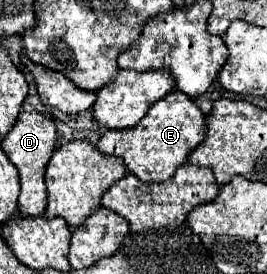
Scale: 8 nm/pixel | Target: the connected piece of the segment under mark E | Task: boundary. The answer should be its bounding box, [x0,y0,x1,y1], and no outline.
[97,91,205,183]

